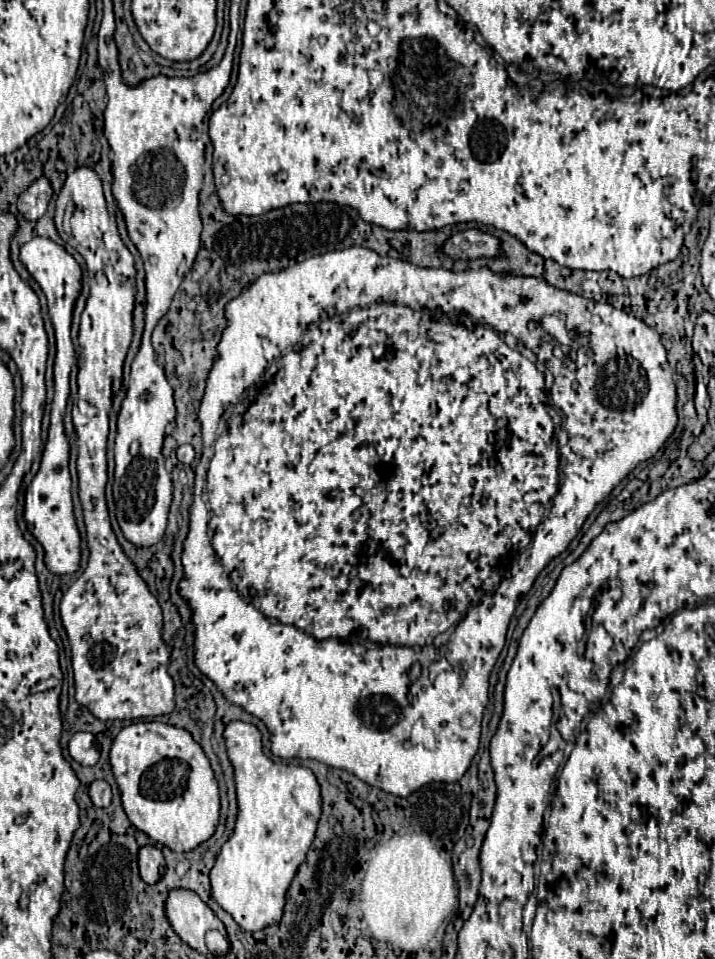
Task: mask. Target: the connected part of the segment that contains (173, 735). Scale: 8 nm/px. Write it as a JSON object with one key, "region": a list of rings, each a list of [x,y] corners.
{"region":[[[157,721],[131,723],[113,739],[109,763],[129,821],[155,843],[183,853],[213,835],[221,807],[217,779],[203,749],[185,729]]]}

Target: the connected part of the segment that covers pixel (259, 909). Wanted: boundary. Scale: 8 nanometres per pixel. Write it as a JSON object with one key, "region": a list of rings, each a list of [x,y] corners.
{"region":[[[231,721],[223,731],[223,739],[227,747],[227,757],[233,765],[239,813],[233,835],[223,843],[219,855],[215,857],[215,865],[209,873],[211,895],[237,921],[237,925],[243,931],[261,931],[263,927],[273,925],[281,919],[289,883],[297,867],[305,861],[305,855],[315,837],[315,829],[321,815],[321,793],[311,769],[301,765],[275,763],[269,757],[265,757],[261,749],[261,733],[255,725]]]}

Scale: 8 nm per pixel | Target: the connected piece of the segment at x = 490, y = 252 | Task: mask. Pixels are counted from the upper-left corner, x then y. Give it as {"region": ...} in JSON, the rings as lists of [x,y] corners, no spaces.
{"region":[[[469,229],[463,233],[455,233],[443,251],[449,257],[459,259],[475,259],[475,257],[495,257],[499,255],[499,241],[493,235],[481,233],[477,229]]]}

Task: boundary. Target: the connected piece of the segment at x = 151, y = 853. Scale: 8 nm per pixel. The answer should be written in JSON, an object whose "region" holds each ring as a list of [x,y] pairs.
{"region":[[[145,845],[139,849],[137,855],[141,879],[145,883],[157,883],[161,879],[161,869],[163,869],[163,853],[155,845]]]}

